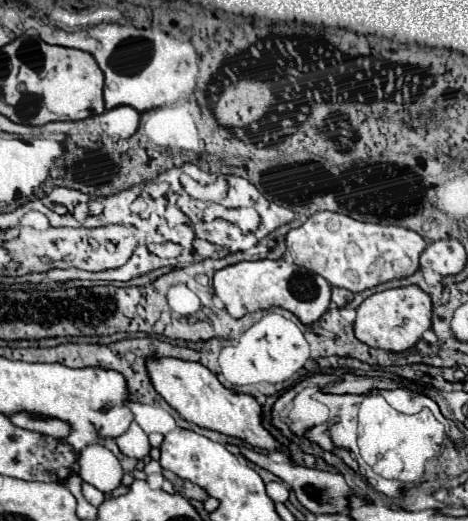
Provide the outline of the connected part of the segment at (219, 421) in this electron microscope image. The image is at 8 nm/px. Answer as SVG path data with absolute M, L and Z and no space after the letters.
M165 357L165 359L147 361L147 369L149 369L149 377L151 377L155 391L185 421L195 423L195 425L205 427L205 429L211 429L211 431L219 431L219 433L229 435L229 437L237 437L255 449L265 449L265 451L271 451L271 449L285 451L287 449L263 427L263 409L257 403L257 399L225 389L217 381L217 377L201 363Z

